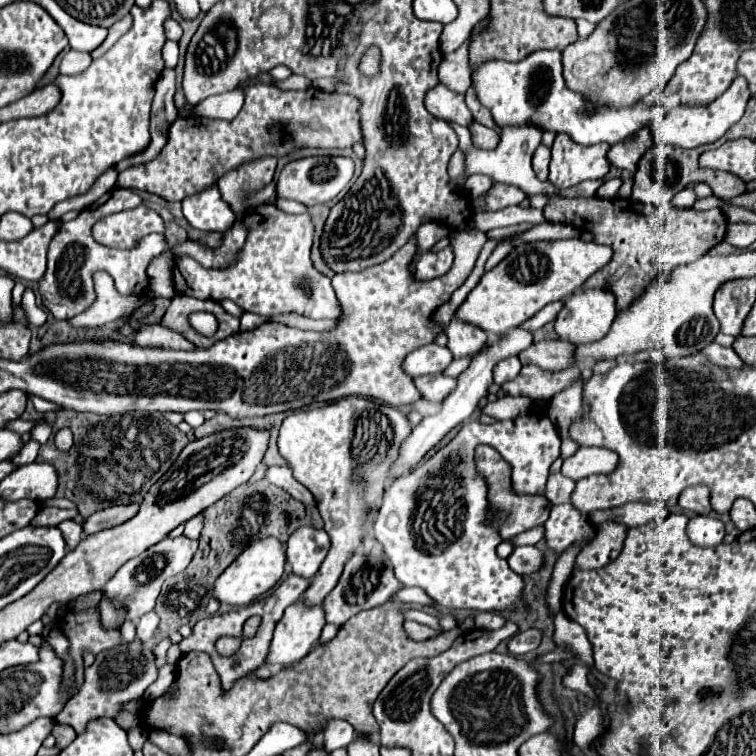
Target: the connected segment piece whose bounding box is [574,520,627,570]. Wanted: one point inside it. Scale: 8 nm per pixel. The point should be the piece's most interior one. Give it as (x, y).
(606, 545)

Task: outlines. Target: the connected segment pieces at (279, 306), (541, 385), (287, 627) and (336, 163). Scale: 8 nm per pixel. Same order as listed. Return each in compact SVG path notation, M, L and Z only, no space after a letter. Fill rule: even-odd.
M261 204L255 208L249 208L243 214L243 226L247 230L247 242L241 250L239 260L225 270L207 270L203 268L195 258L191 256L181 256L175 262L173 268L173 282L175 282L175 292L193 296L199 300L215 300L221 302L225 298L233 300L237 306L241 306L245 312L261 314L261 316L275 316L281 312L295 312L299 316L307 318L333 318L337 320L341 316L341 308L337 304L331 280L323 276L311 260L311 246L313 246L313 220L309 214L285 214L283 210L277 210L275 204Z
M525 364L521 368L521 374L513 378L513 382L505 382L505 386L501 388L507 396L527 396L531 400L539 400L539 398L551 398L577 378L579 378L577 364L569 366L569 370L555 370L555 372Z
M301 600L291 604L277 622L267 664L271 668L285 668L305 658L309 648L317 644L325 624L327 620L321 604L307 606Z
M313 156L313 158L301 158L289 162L277 180L277 194L281 198L297 200L305 206L315 206L315 204L325 204L333 200L353 178L355 166L351 158L345 156Z

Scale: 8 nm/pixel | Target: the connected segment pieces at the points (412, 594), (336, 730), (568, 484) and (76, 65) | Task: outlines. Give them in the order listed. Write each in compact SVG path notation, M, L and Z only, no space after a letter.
M403 588L393 598L401 600L401 602L413 602L413 604L423 604L423 606L433 606L433 600L421 588Z
M331 720L323 732L325 736L325 750L327 752L333 752L337 748L345 748L349 746L349 742L353 742L353 736L355 736L355 730L349 722L345 720Z
M561 472L551 474L546 484L545 496L553 505L565 503L565 496L570 500L576 483L569 479Z
M69 50L63 60L61 60L61 74L65 76L75 76L81 74L83 70L87 70L87 66L91 64L91 54L87 52L77 52L77 50Z

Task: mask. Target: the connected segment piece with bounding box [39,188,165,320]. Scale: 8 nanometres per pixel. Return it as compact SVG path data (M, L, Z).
M113 188L111 192L103 194L93 206L83 210L75 220L65 222L61 226L61 230L53 236L53 240L49 244L47 272L45 272L43 280L39 282L39 292L41 292L43 304L53 312L55 318L69 320L69 318L81 314L83 310L87 310L93 304L95 292L93 292L91 276L97 270L105 270L115 278L115 288L119 290L119 294L137 294L137 296L147 294L149 278L147 278L145 270L147 270L149 262L163 252L165 236L151 233L145 236L141 240L141 244L133 250L107 248L107 246L97 244L91 236L91 228L97 220L101 220L109 214L115 214L115 212L123 212L123 210L127 210L127 206L139 206L139 202L141 202L141 198L139 198L137 192L123 190L123 188Z

